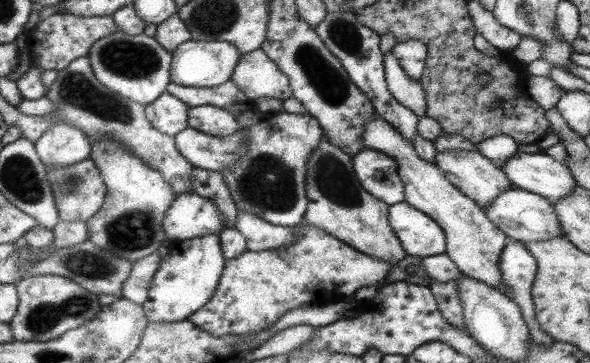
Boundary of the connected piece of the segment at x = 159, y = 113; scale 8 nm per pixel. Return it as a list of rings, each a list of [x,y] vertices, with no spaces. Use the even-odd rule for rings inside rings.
[[[164,91],[145,106],[144,114],[154,129],[173,137],[187,127],[188,108],[188,105]]]

